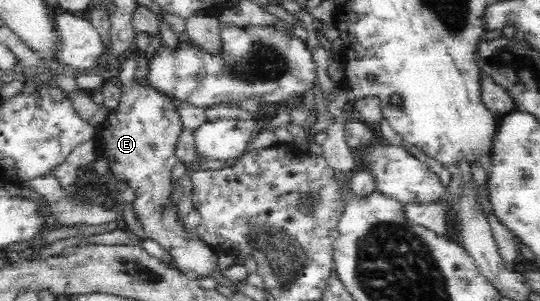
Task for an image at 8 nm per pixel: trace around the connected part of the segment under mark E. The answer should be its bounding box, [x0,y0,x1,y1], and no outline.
[94,32,222,278]

